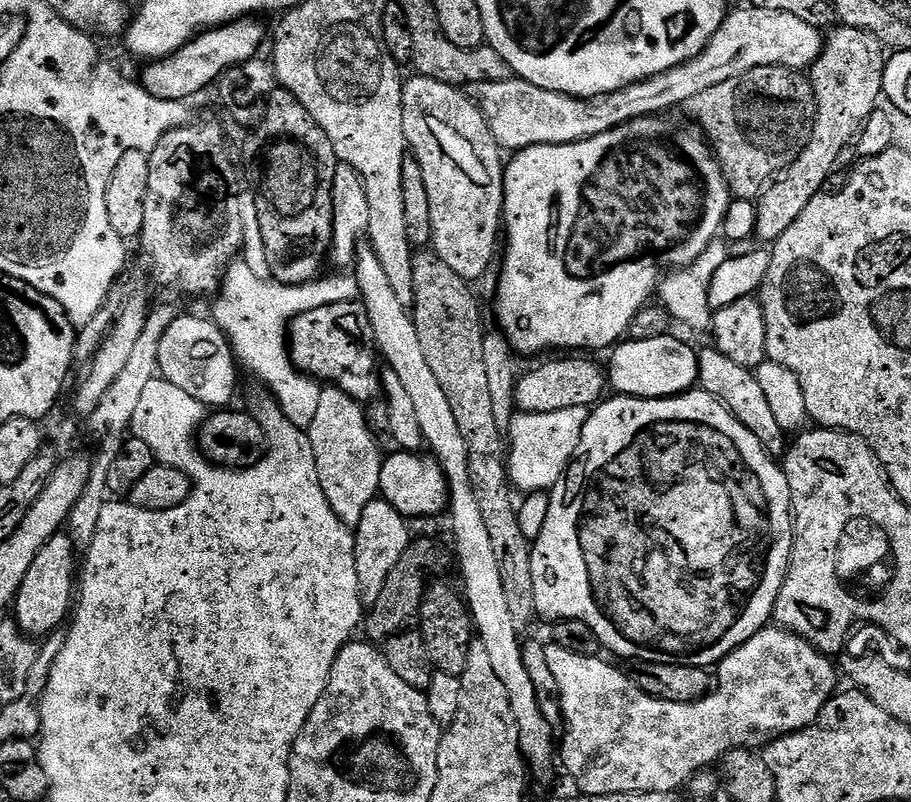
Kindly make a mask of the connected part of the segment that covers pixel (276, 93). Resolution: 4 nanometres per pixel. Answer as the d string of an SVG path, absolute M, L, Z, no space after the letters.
M276 86L273 87L274 90L268 96L268 105L264 108L264 117L260 120L260 125L257 126L256 129L252 132L252 137L248 140L248 149L244 152L244 166L242 164L243 171L248 171L248 180L252 183L252 188L256 191L256 200L254 200L254 206L258 210L258 226L262 230L262 242L266 246L266 262L270 266L270 277L273 281L276 281L279 284L302 284L302 283L310 283L312 280L317 279L321 275L322 270L320 267L323 266L324 260L326 264L326 257L329 255L330 249L332 247L332 227L334 226L334 206L332 205L332 187L334 186L334 174L336 173L337 166L337 158L336 151L334 150L334 146L330 142L330 138L326 138L326 130L322 130L322 126L318 126L318 122L314 122L314 118L310 115L310 113L306 110L306 106L302 106L302 102L298 102L298 98L294 98L294 94L290 94L282 87Z

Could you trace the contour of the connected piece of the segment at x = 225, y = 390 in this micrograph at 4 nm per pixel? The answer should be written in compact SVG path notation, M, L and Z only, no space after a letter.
M181 314L177 316L170 330L162 338L162 346L158 350L160 359L159 375L165 380L174 383L181 390L186 390L190 397L197 399L205 406L228 406L232 400L232 395L236 392L236 370L238 371L237 359L233 355L233 350L228 338L220 331L219 326L211 319L203 320L200 316L187 316Z

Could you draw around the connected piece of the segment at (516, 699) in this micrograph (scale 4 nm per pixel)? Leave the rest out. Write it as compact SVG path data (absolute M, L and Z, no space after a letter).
M364 246L361 247L359 252L357 252L356 263L354 265L354 275L357 278L358 290L360 291L359 299L362 301L364 309L366 309L368 312L370 326L372 327L372 335L376 337L376 351L382 357L383 363L388 368L394 370L394 374L398 374L399 380L402 381L402 387L406 389L408 396L412 399L415 413L418 416L418 426L421 428L421 434L424 436L424 444L427 445L428 448L429 446L432 447L432 449L430 449L431 455L439 460L440 465L447 476L449 492L448 515L450 514L450 518L452 520L452 534L454 536L454 544L456 546L456 558L458 560L458 566L464 580L464 588L462 587L462 592L465 597L465 604L468 605L469 616L472 617L472 623L478 642L485 647L486 654L489 655L490 662L492 665L494 665L494 671L498 674L498 679L501 680L502 686L506 686L506 694L510 694L510 710L514 714L514 722L516 723L516 729L520 735L520 753L524 755L525 765L527 765L531 771L533 768L533 770L536 772L548 772L552 768L552 756L554 760L554 753L557 751L558 744L557 741L552 741L552 737L554 737L554 731L549 722L546 722L546 718L542 716L542 711L539 710L538 696L535 694L534 685L532 682L530 682L529 675L526 674L525 663L522 660L522 644L520 639L518 640L518 636L520 636L520 630L514 626L514 620L510 615L510 610L507 609L506 594L503 593L502 576L499 573L498 562L495 561L494 557L494 546L491 545L490 534L487 533L486 522L483 521L478 500L474 496L473 484L469 482L469 452L466 450L466 441L462 439L462 434L458 434L458 422L454 422L454 413L450 410L450 402L446 398L446 394L443 392L441 384L439 384L437 381L436 375L431 372L429 364L426 363L426 357L424 357L422 346L418 342L418 330L412 321L412 313L402 302L398 302L398 294L394 294L394 289L390 286L390 281L386 278L385 271L382 270L382 262L378 262L378 254L374 254L372 247Z

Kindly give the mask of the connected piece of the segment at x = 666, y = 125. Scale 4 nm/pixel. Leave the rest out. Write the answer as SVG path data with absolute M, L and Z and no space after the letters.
M653 114L651 116L640 116L636 120L631 120L628 124L623 124L621 128L610 130L606 134L598 134L594 138L586 138L579 140L573 144L543 144L542 146L530 146L529 148L521 148L507 161L504 170L504 219L502 221L503 231L506 233L506 242L508 245L503 245L502 258L504 254L504 265L498 268L499 280L496 286L494 302L496 302L496 320L499 331L503 333L505 339L508 340L510 347L522 357L532 356L535 352L548 352L551 348L576 348L572 350L584 350L580 348L604 348L615 345L627 333L630 322L634 318L634 314L638 314L638 310L645 307L649 303L648 295L655 293L659 289L662 277L676 270L688 270L693 267L692 263L707 250L712 244L712 239L717 235L721 235L724 219L728 213L728 206L732 203L734 197L728 187L728 180L724 177L724 172L720 168L720 161L716 159L716 153L712 151L705 135L700 131L699 127L691 126L692 128L683 128L676 120L667 120L669 117L664 114Z

